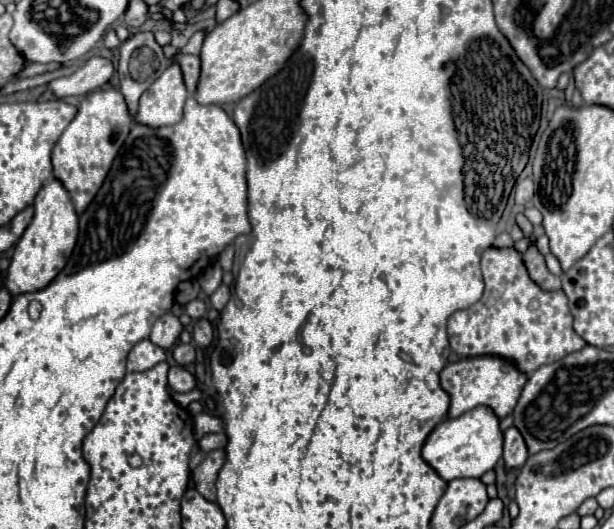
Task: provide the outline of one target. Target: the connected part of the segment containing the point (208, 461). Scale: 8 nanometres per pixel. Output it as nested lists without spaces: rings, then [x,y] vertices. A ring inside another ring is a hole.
[[[211,450],[207,452],[205,460],[193,470],[193,482],[197,492],[207,498],[207,500],[215,500],[217,490],[215,490],[215,482],[217,482],[217,474],[225,464],[225,450]]]

